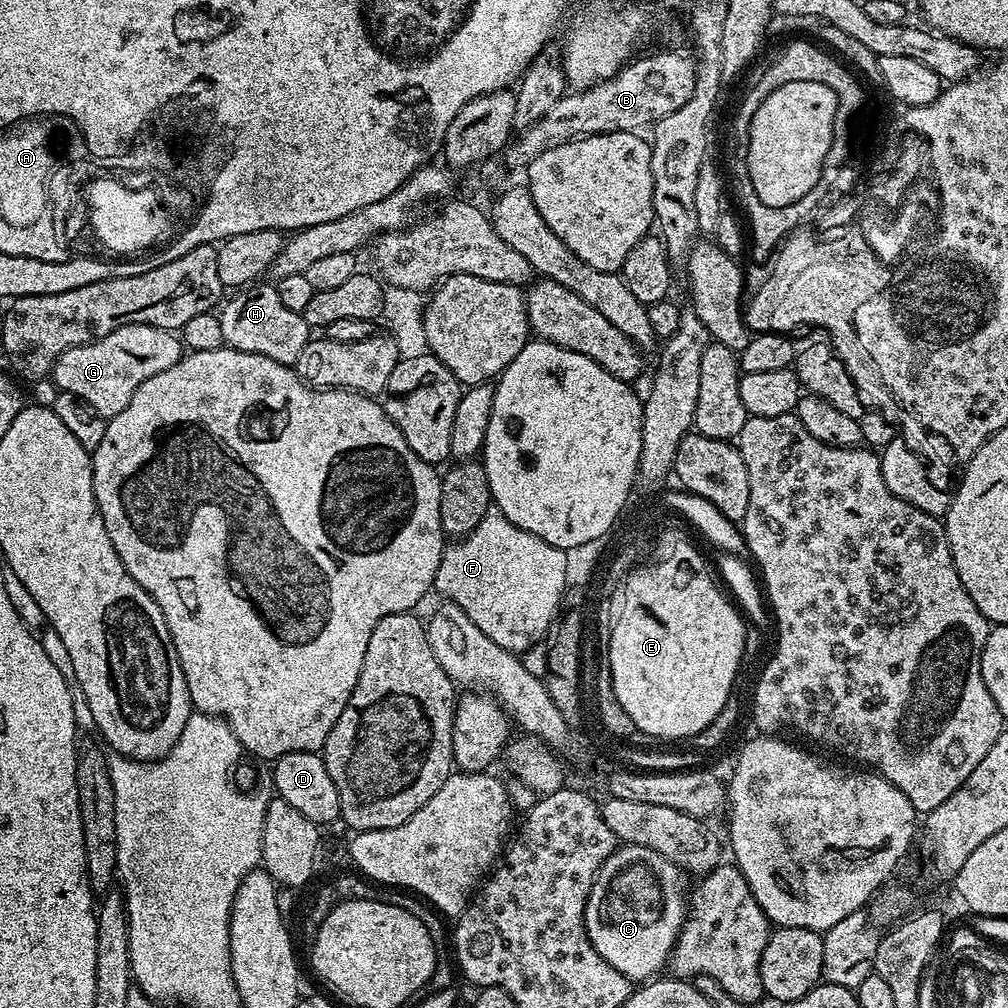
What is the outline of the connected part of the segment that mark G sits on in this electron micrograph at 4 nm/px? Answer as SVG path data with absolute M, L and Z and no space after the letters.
M131 324L114 330L114 334L106 334L106 338L63 352L54 362L50 379L60 392L69 392L82 398L82 402L90 402L100 416L111 418L126 410L130 398L134 398L134 390L138 390L146 378L170 370L181 355L182 341L175 331L149 324Z

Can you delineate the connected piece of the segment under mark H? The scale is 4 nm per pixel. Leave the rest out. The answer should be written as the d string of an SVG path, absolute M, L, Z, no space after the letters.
M262 283L245 286L223 301L218 315L222 322L224 343L246 354L262 354L266 358L274 358L274 362L295 365L298 354L302 354L302 346L306 346L310 339L308 323L301 313L289 310L279 300L275 286Z

